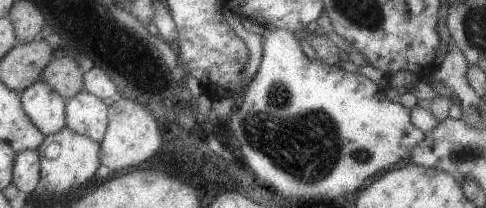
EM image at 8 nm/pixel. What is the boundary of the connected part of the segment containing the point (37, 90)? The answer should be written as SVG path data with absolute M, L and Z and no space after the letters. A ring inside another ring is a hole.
M43 80L31 84L19 96L25 114L45 136L57 134L67 126L67 116L65 116L67 100Z

